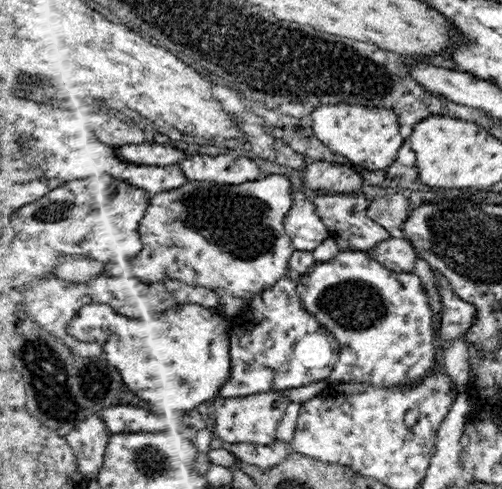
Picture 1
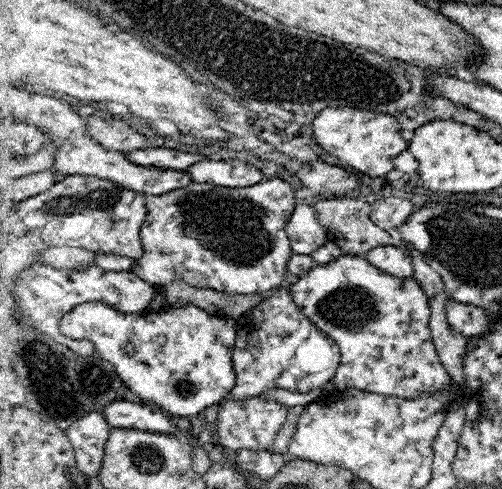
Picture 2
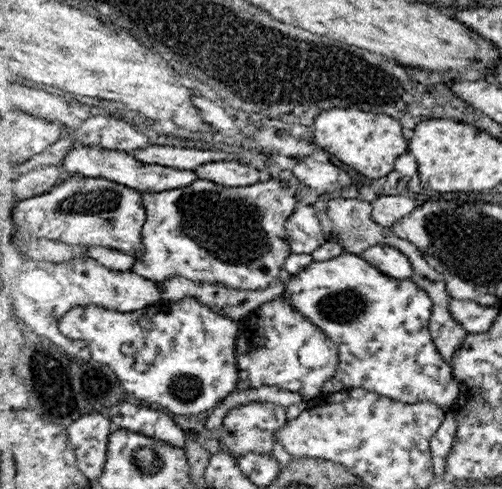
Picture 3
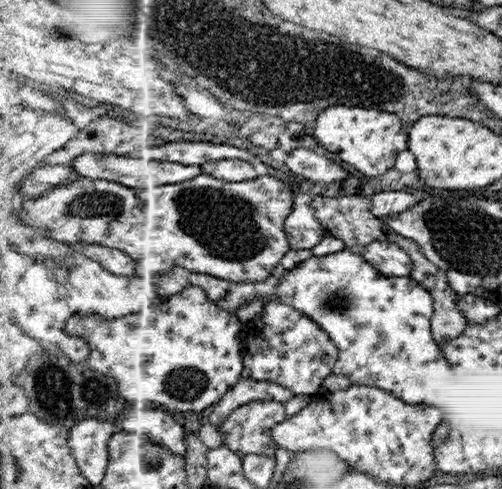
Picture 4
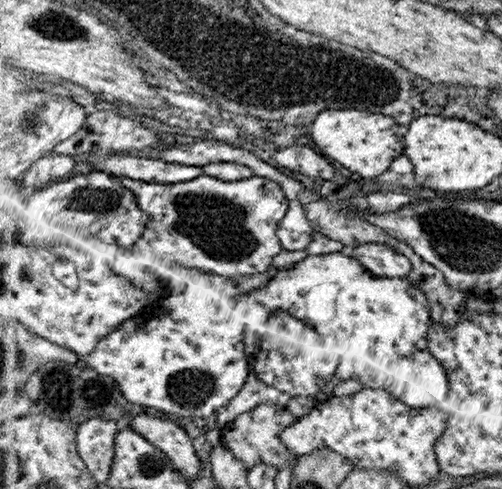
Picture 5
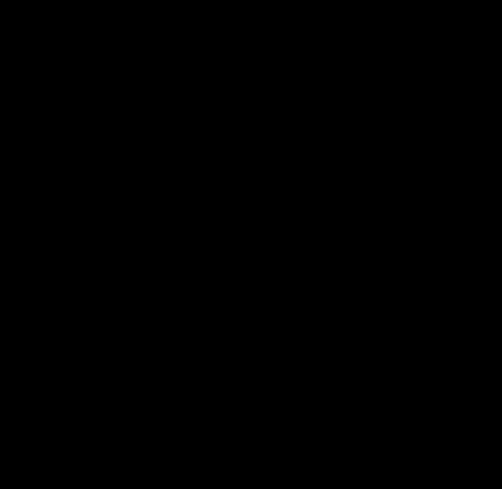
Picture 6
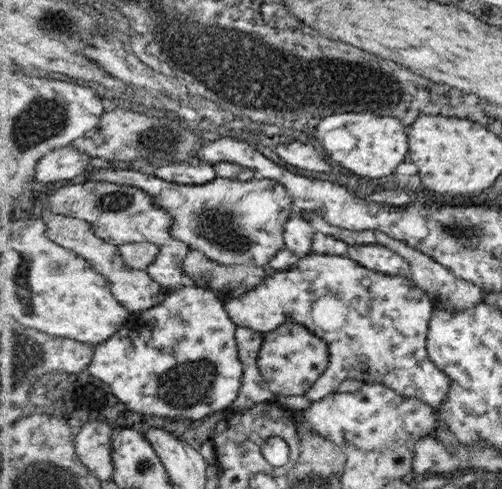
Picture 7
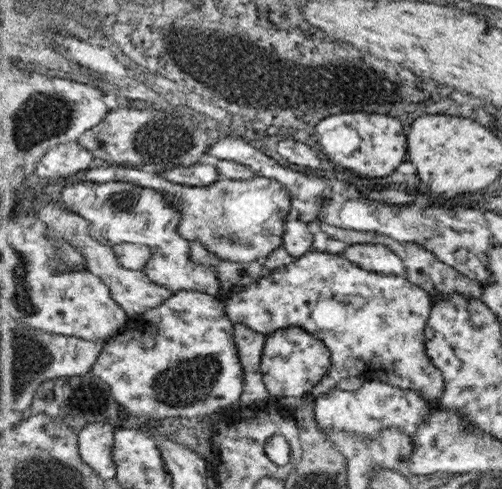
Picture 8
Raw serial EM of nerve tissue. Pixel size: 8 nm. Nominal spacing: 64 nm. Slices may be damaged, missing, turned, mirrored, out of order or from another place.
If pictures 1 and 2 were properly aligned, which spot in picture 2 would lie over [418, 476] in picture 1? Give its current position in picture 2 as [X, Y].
[419, 481]

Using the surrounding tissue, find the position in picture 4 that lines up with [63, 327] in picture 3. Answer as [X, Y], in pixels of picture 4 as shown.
[63, 330]

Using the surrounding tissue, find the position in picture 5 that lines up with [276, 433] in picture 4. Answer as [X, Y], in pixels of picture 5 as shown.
[281, 438]

